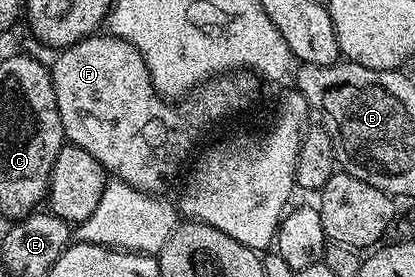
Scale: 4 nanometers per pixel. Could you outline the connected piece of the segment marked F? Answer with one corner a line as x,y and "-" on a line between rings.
94,33
72,43
58,55
61,56
51,63
51,70
55,101
63,121
66,140
72,146
87,149
87,153
91,153
91,157
95,157
95,161
99,161
99,165
103,165
110,176
131,185
137,191
150,193
164,192
165,182
184,165
197,138
212,123
243,110
256,97
259,84
258,76
244,69
222,73
196,88
188,97
182,98
179,103
181,108
177,108
176,102
157,94
139,49
127,41
116,39
108,33

